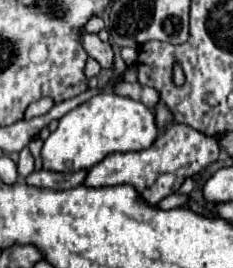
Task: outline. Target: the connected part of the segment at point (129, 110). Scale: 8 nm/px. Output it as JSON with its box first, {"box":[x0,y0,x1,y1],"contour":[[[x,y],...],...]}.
{"box":[42,92,158,172],"contour":[[[104,92],[70,110],[64,118],[60,118],[56,130],[50,132],[50,136],[44,140],[42,166],[44,170],[54,172],[66,172],[66,162],[72,162],[74,170],[92,168],[112,152],[150,148],[156,138],[158,126],[154,110],[132,98],[114,92]]]}

